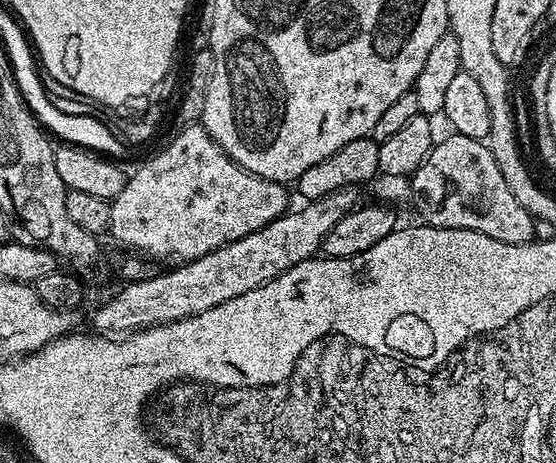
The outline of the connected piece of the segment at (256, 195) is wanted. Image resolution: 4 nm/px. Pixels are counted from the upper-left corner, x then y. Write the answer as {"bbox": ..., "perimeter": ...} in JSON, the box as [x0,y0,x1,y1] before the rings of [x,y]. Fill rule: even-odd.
{"bbox":[109,122,291,265],"perimeter":[[[201,122],[193,123],[190,127],[179,130],[175,135],[175,139],[163,151],[156,152],[147,163],[140,164],[135,169],[134,175],[132,171],[132,174],[126,180],[124,189],[120,189],[118,196],[111,202],[109,238],[112,237],[116,242],[123,243],[124,246],[130,247],[126,249],[153,261],[155,264],[158,262],[162,263],[158,265],[177,265],[179,263],[190,263],[193,259],[204,257],[208,253],[220,249],[224,244],[236,241],[240,237],[248,237],[248,233],[256,233],[256,229],[264,229],[264,225],[268,225],[273,219],[279,219],[279,217],[286,214],[291,206],[290,195],[286,192],[289,190],[276,181],[268,181],[264,177],[256,177],[250,171],[243,169],[239,163],[232,161],[228,157],[228,153],[224,153],[220,149],[220,145],[216,145],[216,141],[212,141],[212,137],[202,128]]]}

